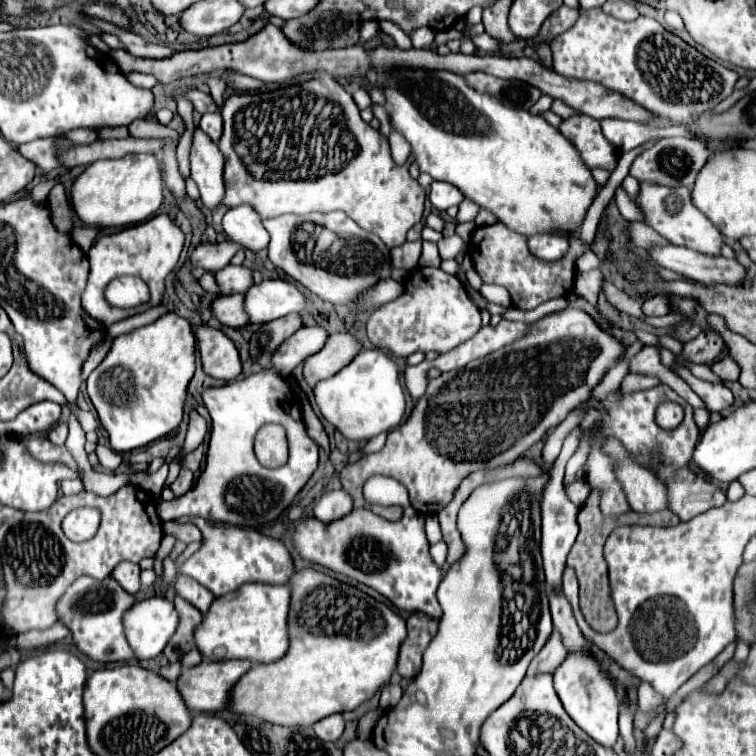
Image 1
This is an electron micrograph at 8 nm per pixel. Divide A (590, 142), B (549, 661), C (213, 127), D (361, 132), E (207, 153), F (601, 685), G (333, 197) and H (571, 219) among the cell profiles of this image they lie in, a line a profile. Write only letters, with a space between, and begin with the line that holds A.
A
B
C
D G
E
F
H

